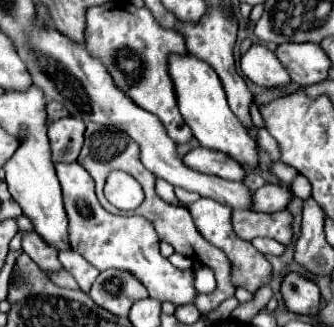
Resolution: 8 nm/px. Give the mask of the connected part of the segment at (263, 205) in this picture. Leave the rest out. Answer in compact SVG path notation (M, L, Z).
M265 183L261 189L253 193L253 211L261 213L275 213L287 209L291 203L291 189L275 183Z

